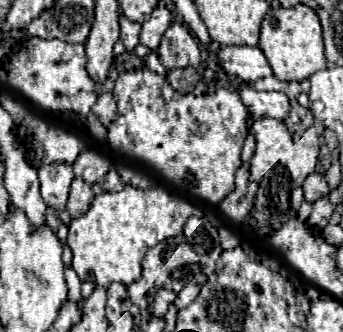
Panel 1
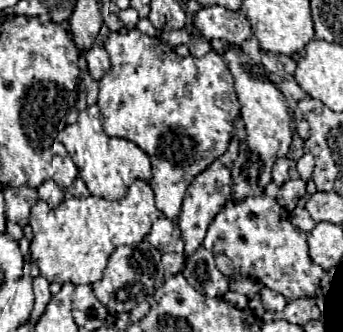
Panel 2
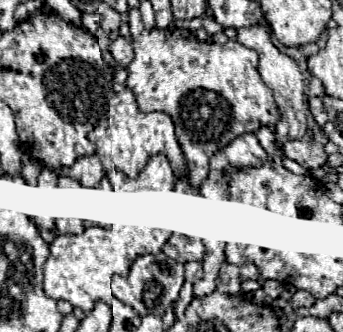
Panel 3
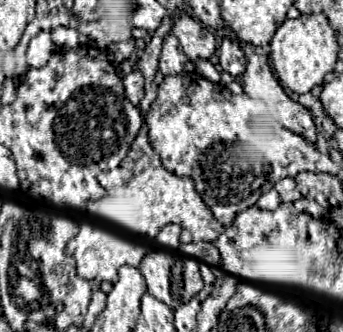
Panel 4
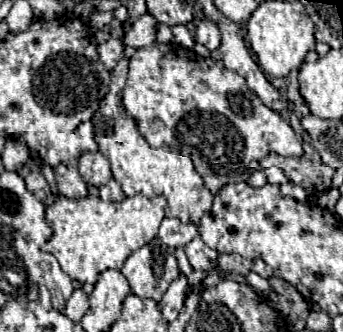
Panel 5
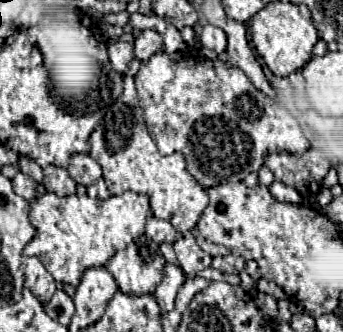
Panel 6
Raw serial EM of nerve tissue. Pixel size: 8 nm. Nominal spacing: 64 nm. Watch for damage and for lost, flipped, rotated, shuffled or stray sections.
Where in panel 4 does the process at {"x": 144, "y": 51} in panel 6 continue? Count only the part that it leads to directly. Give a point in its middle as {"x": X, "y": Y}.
{"x": 173, "y": 59}

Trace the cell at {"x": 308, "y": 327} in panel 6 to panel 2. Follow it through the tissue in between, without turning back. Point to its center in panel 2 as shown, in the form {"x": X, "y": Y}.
{"x": 272, "y": 301}

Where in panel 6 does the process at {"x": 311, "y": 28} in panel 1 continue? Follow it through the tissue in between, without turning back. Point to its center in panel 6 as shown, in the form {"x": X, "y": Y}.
{"x": 283, "y": 34}

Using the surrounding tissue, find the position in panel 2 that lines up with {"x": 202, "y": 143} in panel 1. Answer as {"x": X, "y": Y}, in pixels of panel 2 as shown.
{"x": 189, "y": 104}

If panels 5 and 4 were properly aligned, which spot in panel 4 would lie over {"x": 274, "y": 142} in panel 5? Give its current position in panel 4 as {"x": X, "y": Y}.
{"x": 300, "y": 159}

